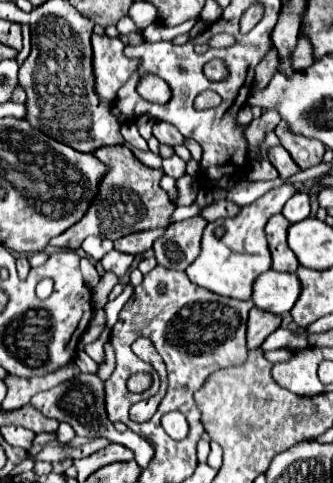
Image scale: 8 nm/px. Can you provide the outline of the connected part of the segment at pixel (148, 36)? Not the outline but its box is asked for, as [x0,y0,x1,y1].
[142,18,198,42]

